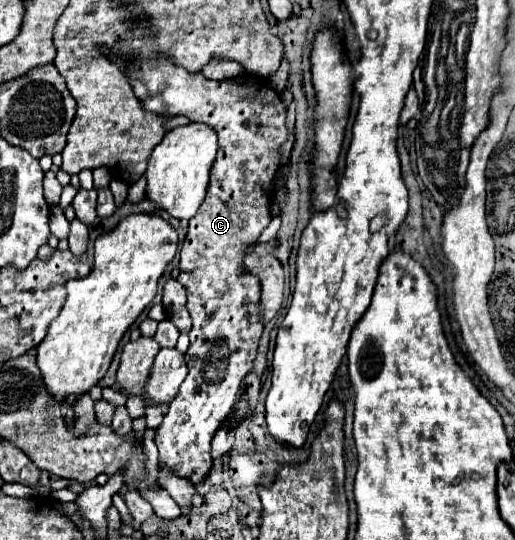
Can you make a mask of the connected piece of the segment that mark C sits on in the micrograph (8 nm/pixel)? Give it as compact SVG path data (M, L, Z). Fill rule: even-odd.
M159 54L127 66L127 78L131 78L131 88L145 110L163 118L187 116L191 122L203 122L211 126L219 136L219 150L211 166L207 196L197 214L189 220L189 232L181 248L181 274L177 276L177 280L187 288L187 310L193 320L193 328L189 332L191 346L187 350L189 374L183 380L175 400L169 404L169 412L155 432L159 464L167 466L175 476L199 484L207 478L211 470L213 460L209 444L223 424L223 418L227 418L231 406L237 402L241 382L253 368L259 338L263 332L263 324L259 322L259 278L243 272L243 258L257 242L263 228L271 222L269 206L273 200L273 178L279 170L279 146L289 136L289 130L285 126L287 110L279 100L279 94L269 86L269 82L263 82L259 78L233 78L219 82L205 80L201 72L191 74L185 68L173 64L167 56Z

